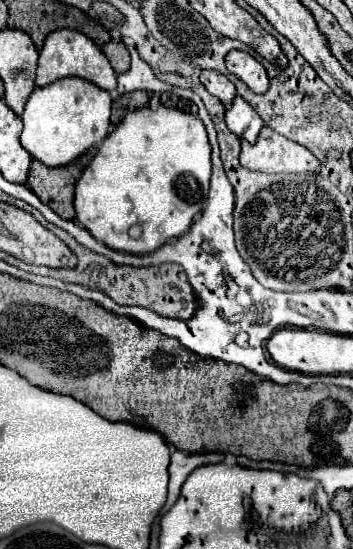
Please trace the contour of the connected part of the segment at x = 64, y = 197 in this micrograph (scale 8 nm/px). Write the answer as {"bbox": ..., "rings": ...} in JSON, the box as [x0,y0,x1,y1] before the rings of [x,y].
{"bbox":[27,152,91,220],"rings":[[[91,152],[71,162],[71,166],[61,166],[61,168],[47,168],[39,160],[33,160],[27,184],[39,196],[39,200],[47,204],[55,214],[59,214],[61,218],[73,220],[75,184],[83,174],[85,166],[89,164],[89,160],[91,160]]]}

